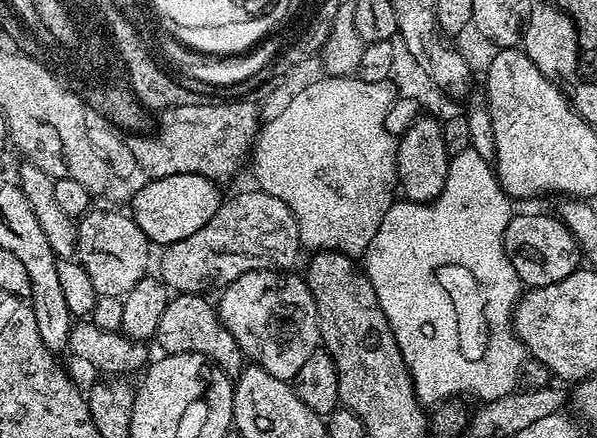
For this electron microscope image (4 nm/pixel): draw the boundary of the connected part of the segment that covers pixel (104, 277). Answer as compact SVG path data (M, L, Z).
M94 208L79 219L77 228L78 260L98 295L125 297L140 279L147 277L152 244L127 213Z

